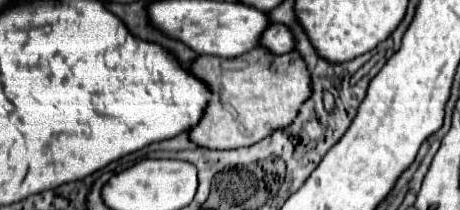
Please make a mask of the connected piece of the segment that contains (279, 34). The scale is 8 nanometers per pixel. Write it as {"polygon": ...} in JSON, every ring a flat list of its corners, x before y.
{"polygon":[[272,24,264,32,262,46,268,46,272,54,286,54,286,52,294,50,296,42,294,42,292,30,286,24]]}

